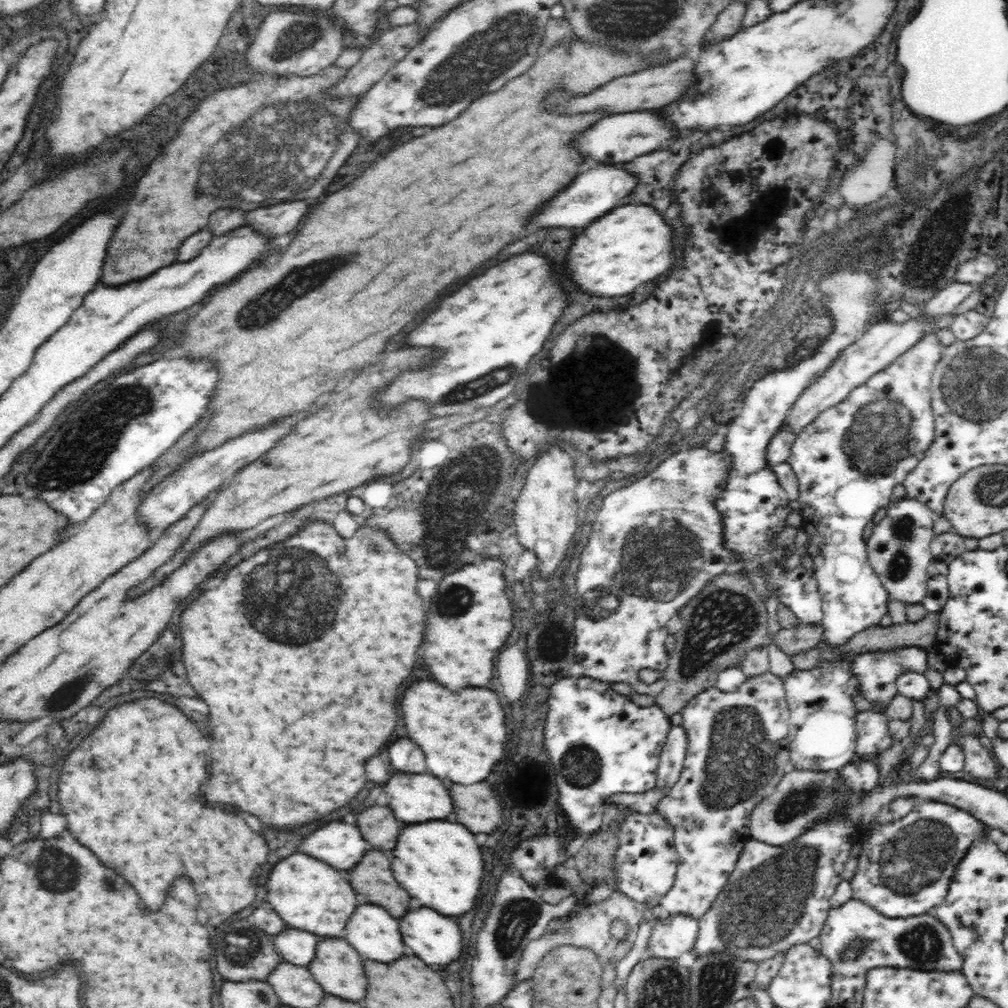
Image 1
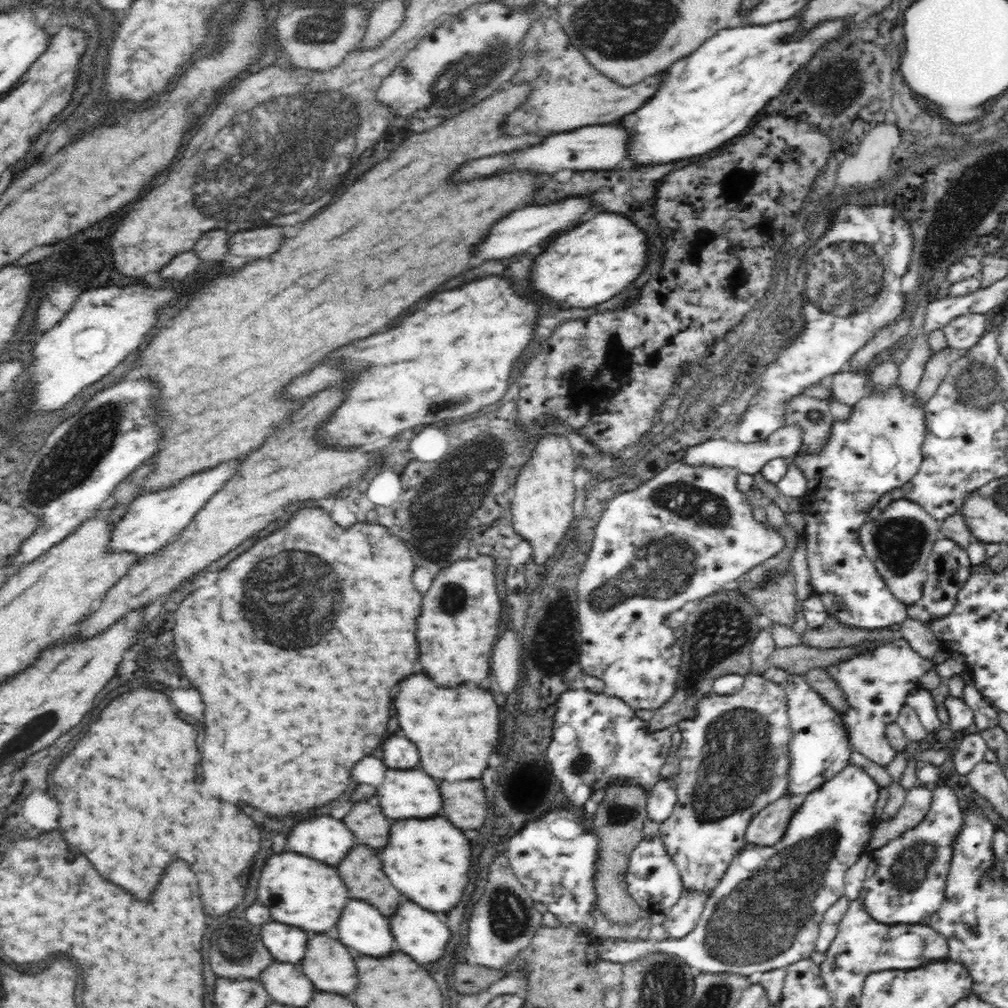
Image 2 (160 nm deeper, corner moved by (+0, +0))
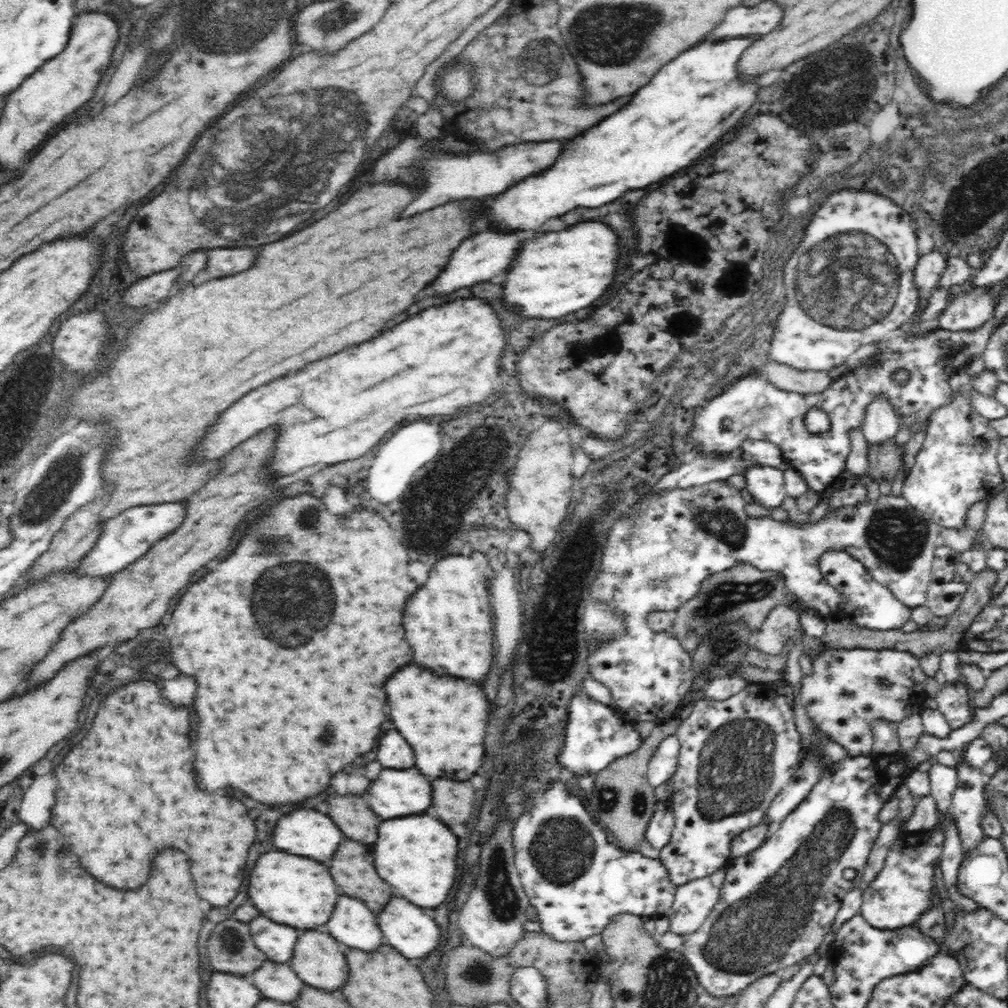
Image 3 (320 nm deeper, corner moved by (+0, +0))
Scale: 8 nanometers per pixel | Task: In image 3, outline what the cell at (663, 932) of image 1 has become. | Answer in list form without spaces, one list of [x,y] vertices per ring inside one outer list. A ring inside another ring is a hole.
[[[728,866],[718,870],[716,873],[710,874],[710,876],[693,880],[676,889],[674,903],[672,903],[667,913],[670,919],[670,931],[686,937],[700,928],[700,925],[706,920],[706,917],[718,902],[721,886],[724,884],[727,870]]]

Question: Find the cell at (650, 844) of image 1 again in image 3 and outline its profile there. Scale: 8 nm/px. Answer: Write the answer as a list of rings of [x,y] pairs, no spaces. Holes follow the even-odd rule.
[[[560,779],[548,781],[546,784],[540,784],[538,786],[538,792],[534,794],[532,802],[528,808],[524,808],[524,816],[520,816],[514,824],[514,848],[516,848],[516,858],[514,862],[518,869],[521,884],[524,892],[528,895],[530,905],[536,909],[537,921],[540,923],[541,931],[546,933],[559,943],[575,943],[583,942],[590,936],[596,936],[602,934],[603,930],[607,927],[608,922],[612,920],[616,915],[628,913],[643,918],[662,916],[667,914],[669,908],[672,906],[675,900],[676,886],[670,881],[668,877],[668,871],[664,867],[663,862],[659,859],[652,859],[650,857],[644,857],[638,852],[622,851],[620,848],[616,848],[607,839],[606,830],[599,824],[597,824],[591,815],[588,814],[582,800],[576,798],[576,794],[570,794],[568,790],[568,783],[562,782]]]

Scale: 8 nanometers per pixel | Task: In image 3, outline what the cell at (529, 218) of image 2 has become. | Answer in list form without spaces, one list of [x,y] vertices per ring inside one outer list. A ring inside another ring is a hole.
[[[482,232],[482,234],[474,236],[472,240],[464,240],[460,244],[460,250],[456,250],[456,254],[452,254],[452,270],[444,270],[444,278],[440,278],[440,282],[436,282],[436,286],[432,286],[430,296],[448,296],[460,288],[488,282],[488,280],[500,276],[504,270],[508,270],[520,244],[522,244],[520,234],[496,234],[496,232]]]

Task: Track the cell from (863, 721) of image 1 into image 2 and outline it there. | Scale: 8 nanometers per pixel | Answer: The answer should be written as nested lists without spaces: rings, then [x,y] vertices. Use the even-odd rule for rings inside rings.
[[[901,636],[890,644],[878,645],[870,651],[853,655],[843,661],[838,660],[838,662],[826,666],[825,670],[828,677],[833,679],[840,687],[842,696],[848,705],[848,708],[840,713],[840,719],[846,727],[846,733],[848,733],[848,739],[850,739],[854,751],[858,751],[871,762],[883,767],[895,760],[898,752],[884,735],[884,728],[887,724],[896,722],[901,708],[907,704],[907,696],[915,690],[921,689],[920,680],[924,677],[924,674],[933,671],[935,666],[936,661],[921,657]]]

